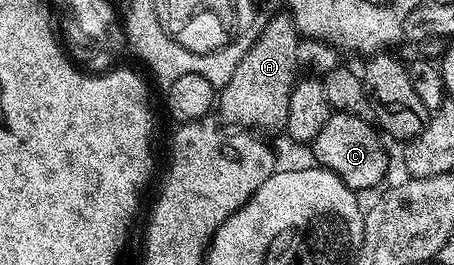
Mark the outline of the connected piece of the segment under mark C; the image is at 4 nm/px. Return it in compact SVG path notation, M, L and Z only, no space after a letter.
M333 111L326 126L310 141L310 149L319 167L328 169L353 192L363 194L367 188L379 189L388 172L388 152L379 135L381 133L369 121L344 111Z

